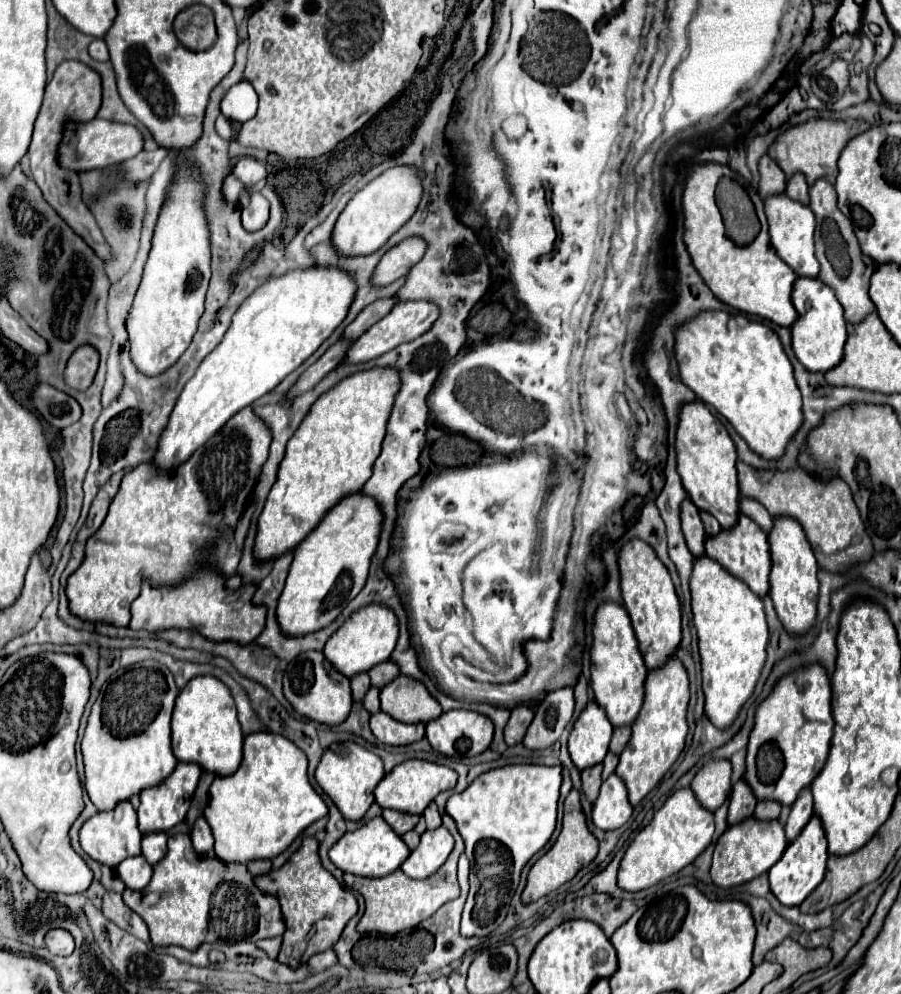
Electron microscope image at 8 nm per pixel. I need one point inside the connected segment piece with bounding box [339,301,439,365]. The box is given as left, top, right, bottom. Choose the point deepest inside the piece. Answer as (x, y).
(406, 321)

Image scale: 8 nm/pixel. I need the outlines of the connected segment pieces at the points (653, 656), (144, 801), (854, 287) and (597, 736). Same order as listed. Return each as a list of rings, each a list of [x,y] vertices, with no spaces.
[[[631,539],[629,543],[625,543],[619,551],[617,563],[621,573],[623,607],[631,617],[639,641],[639,651],[645,659],[647,669],[661,667],[681,643],[681,609],[669,571],[655,555],[653,547],[641,539]]]
[[[179,763],[175,771],[157,787],[149,787],[147,791],[141,791],[141,805],[139,805],[139,829],[143,835],[147,833],[165,833],[177,823],[185,819],[185,813],[189,811],[191,805],[191,795],[197,787],[201,769],[193,763]]]
[[[817,179],[817,183],[809,187],[809,197],[811,197],[809,207],[817,219],[815,257],[821,265],[819,277],[823,283],[827,283],[835,291],[839,303],[845,309],[845,319],[851,323],[859,323],[861,319],[865,319],[865,315],[875,311],[873,301],[869,299],[869,277],[875,271],[875,263],[873,259],[869,261],[867,255],[863,255],[851,221],[839,211],[835,187],[827,183],[825,179]]]
[[[589,701],[569,733],[569,755],[579,771],[603,761],[609,751],[613,725],[595,701]]]

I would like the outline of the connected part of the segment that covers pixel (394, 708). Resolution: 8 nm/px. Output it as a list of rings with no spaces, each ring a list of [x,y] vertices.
[[[399,675],[381,689],[381,711],[389,711],[393,719],[405,719],[405,723],[427,723],[441,715],[441,705],[429,695],[429,691],[415,679]]]

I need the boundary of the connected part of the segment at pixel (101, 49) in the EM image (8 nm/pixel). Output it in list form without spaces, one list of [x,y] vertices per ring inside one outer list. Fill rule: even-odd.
[[[93,39],[93,43],[89,45],[89,55],[97,61],[109,61],[109,51],[107,51],[107,43],[103,39]]]

